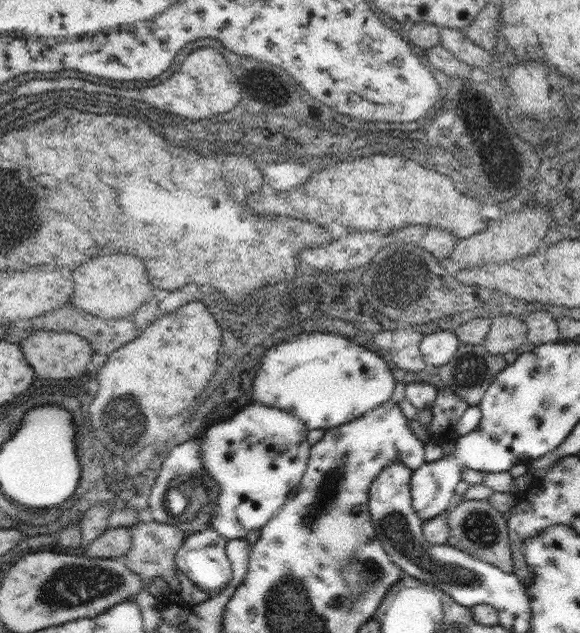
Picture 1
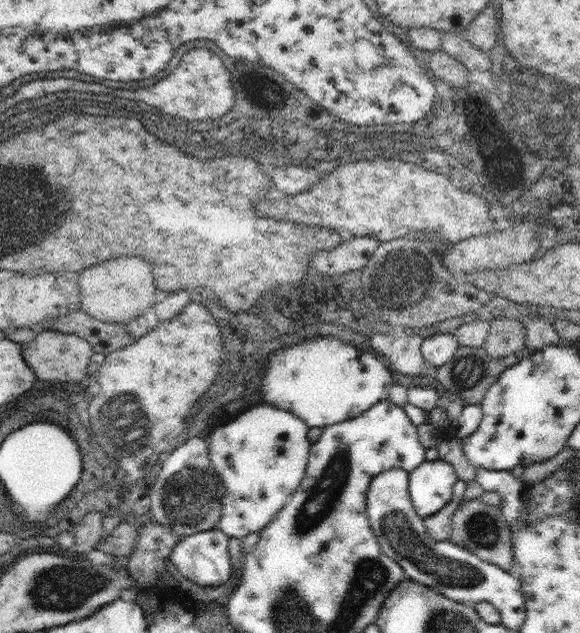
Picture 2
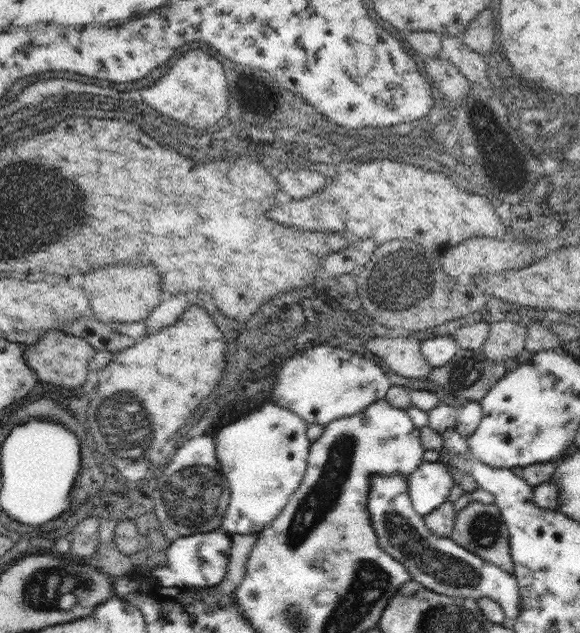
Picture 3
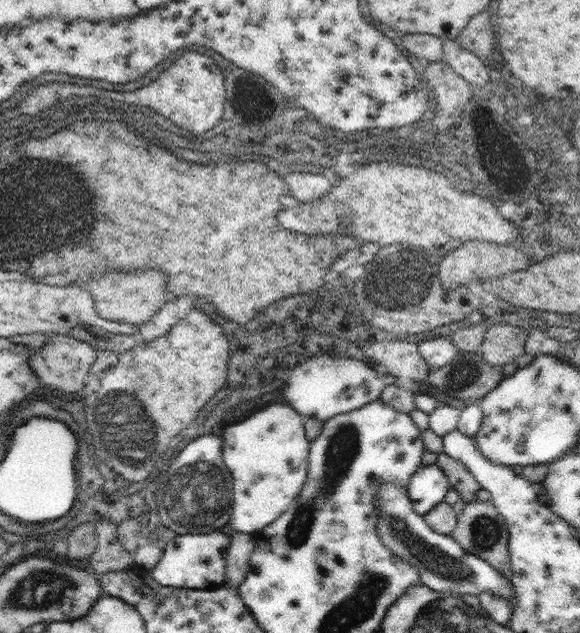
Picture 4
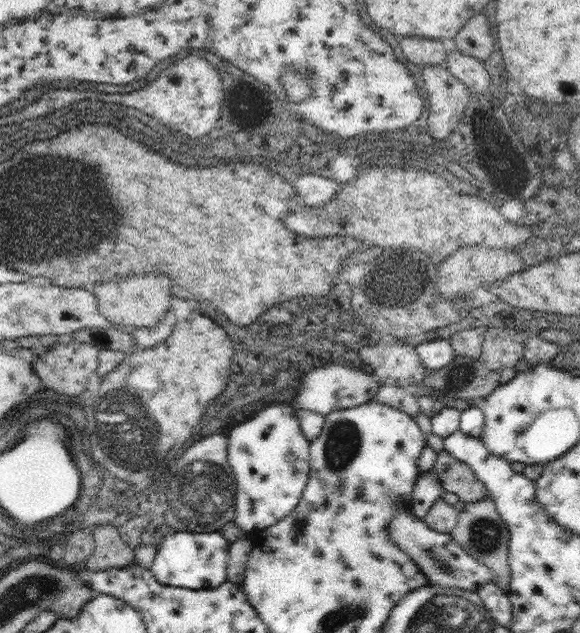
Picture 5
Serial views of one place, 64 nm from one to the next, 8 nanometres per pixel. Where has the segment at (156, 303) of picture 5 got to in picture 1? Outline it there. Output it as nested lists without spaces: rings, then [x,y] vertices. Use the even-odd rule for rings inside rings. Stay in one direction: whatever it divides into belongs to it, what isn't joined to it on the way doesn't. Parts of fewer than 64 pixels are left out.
[[[101,254],[91,260],[81,262],[73,270],[73,298],[71,306],[79,306],[83,312],[105,318],[117,320],[125,316],[133,316],[137,308],[145,308],[153,292],[151,282],[145,276],[145,266],[139,258],[129,254]]]

